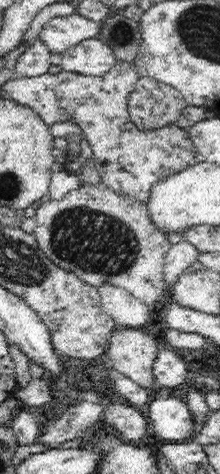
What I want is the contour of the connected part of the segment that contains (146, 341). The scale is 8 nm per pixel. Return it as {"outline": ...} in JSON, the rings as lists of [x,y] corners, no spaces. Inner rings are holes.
{"outline":[[[126,326],[112,330],[106,348],[111,367],[149,390],[154,387],[151,365],[157,352],[157,339],[151,333]]]}

